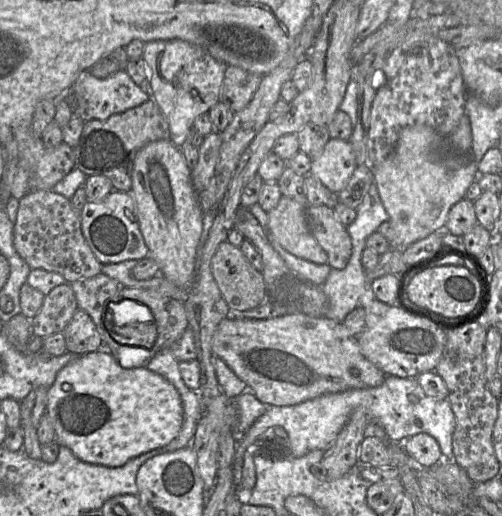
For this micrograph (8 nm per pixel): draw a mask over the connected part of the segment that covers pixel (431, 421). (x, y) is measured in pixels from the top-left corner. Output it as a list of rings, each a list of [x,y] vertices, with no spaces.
[[[387,375],[384,382],[377,387],[328,393],[295,405],[267,406],[264,414],[247,433],[237,439],[238,445],[232,465],[237,489],[240,488],[244,453],[260,441],[261,435],[267,429],[274,426],[283,427],[288,435],[290,455],[300,458],[313,450],[326,451],[357,408],[364,408],[368,420],[379,423],[390,440],[403,444],[409,437],[426,433],[438,442],[442,458],[453,460],[452,435],[455,417],[448,399],[434,399],[427,396],[416,377],[401,378]]]

